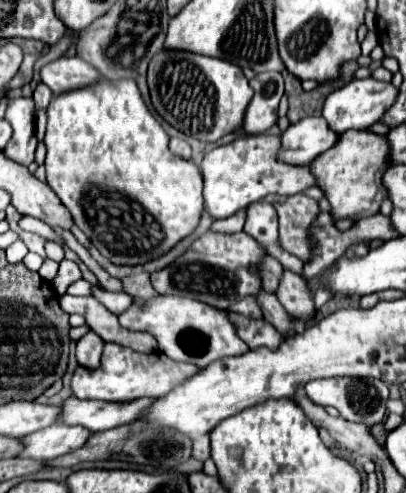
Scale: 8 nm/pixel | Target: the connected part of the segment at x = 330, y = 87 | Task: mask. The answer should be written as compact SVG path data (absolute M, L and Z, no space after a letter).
M282 72L284 82L286 82L286 94L290 100L290 110L288 110L288 118L292 124L296 124L298 120L306 118L306 116L314 116L314 114L322 114L322 104L324 98L336 90L336 84L320 84L316 86L312 92L304 92L300 82L290 74L290 72Z

